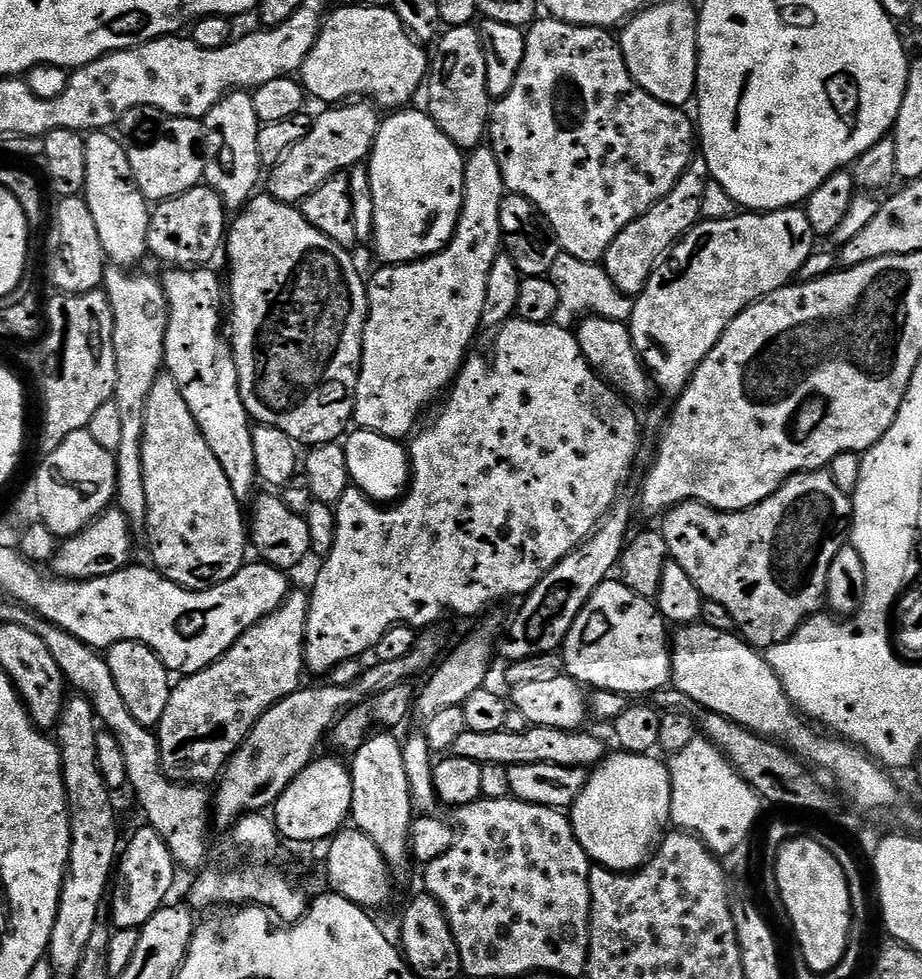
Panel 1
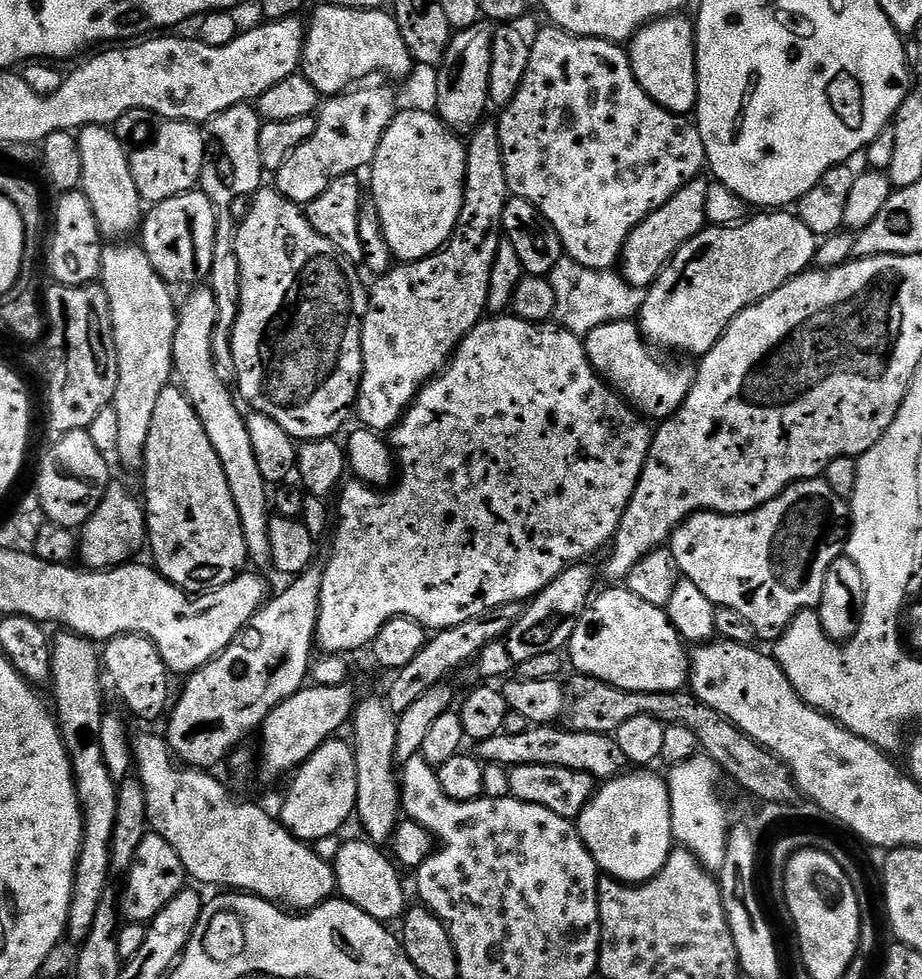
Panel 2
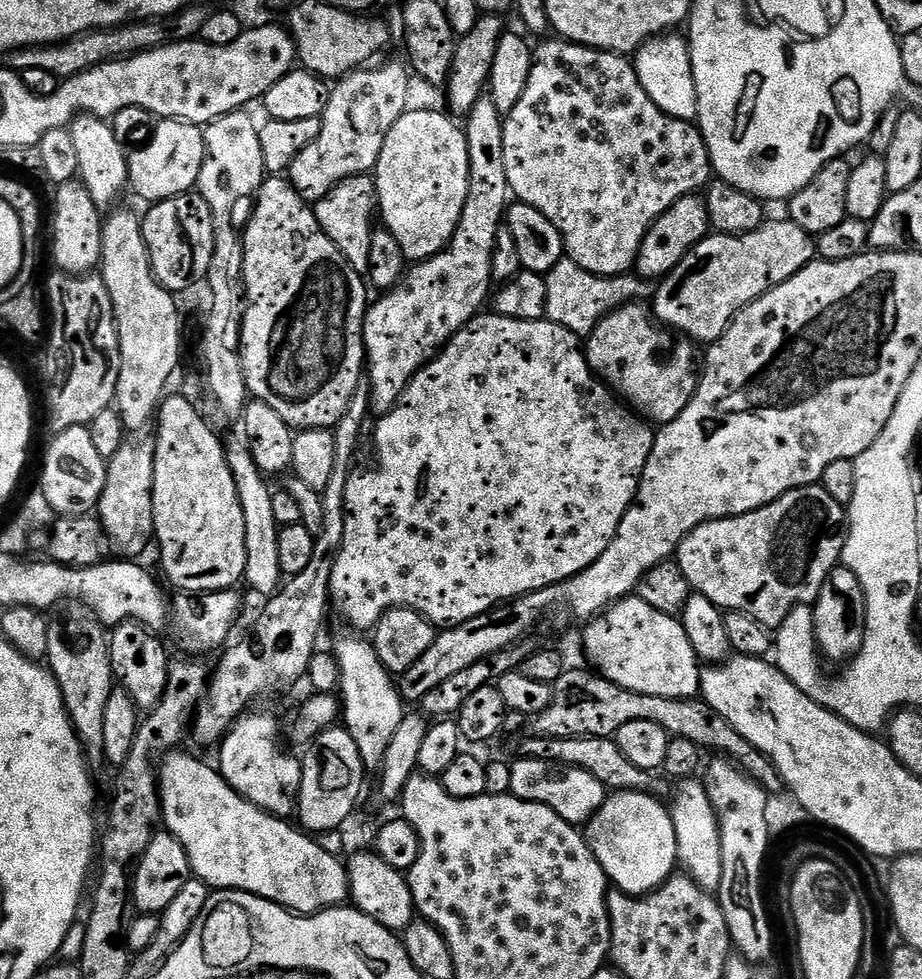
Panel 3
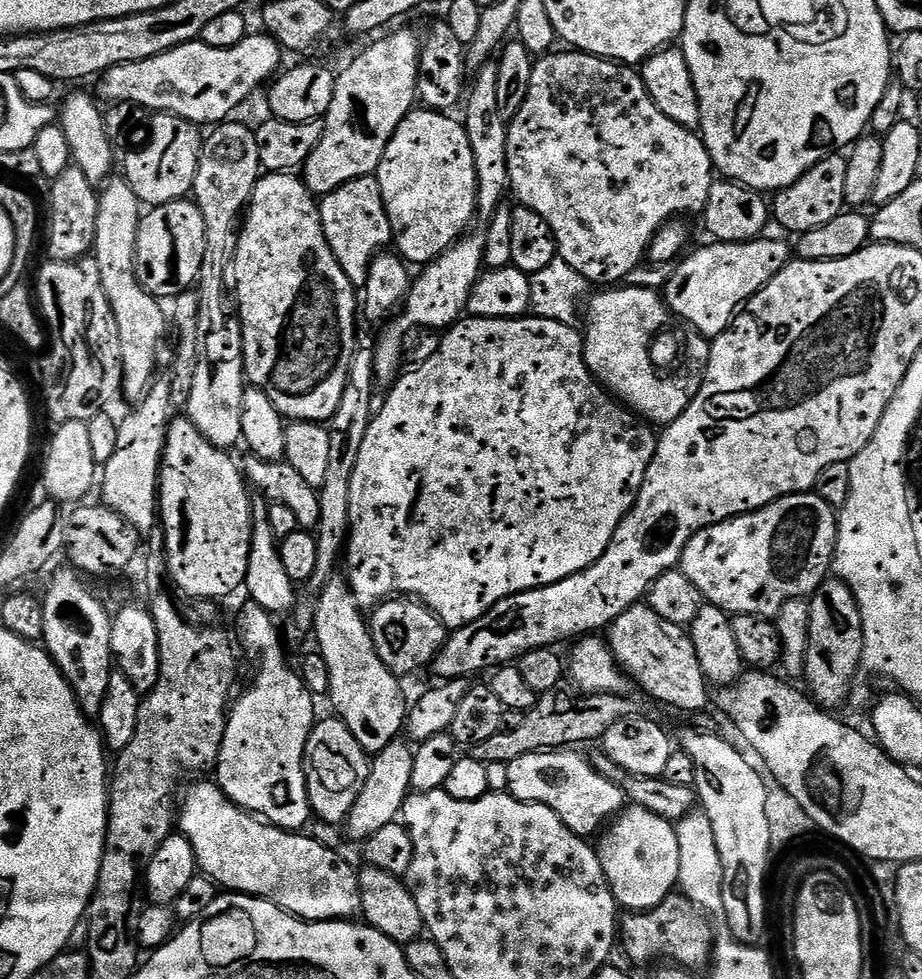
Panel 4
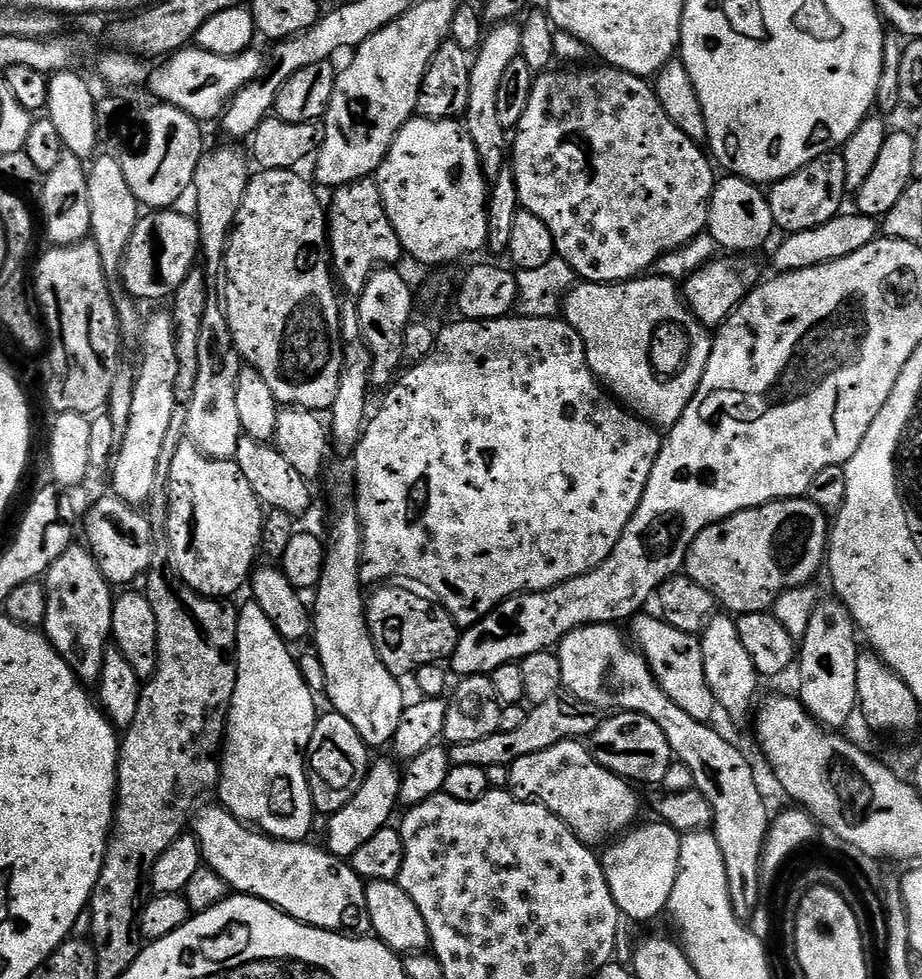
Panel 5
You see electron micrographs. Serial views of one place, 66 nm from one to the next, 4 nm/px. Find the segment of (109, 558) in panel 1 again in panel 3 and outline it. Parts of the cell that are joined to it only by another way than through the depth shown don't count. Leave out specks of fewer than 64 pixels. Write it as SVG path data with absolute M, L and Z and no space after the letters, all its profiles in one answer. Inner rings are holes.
M125 444L107 461L106 487L100 495L98 519L104 529L107 543L120 558L140 558L154 540L154 510L152 487L154 486L153 445Z

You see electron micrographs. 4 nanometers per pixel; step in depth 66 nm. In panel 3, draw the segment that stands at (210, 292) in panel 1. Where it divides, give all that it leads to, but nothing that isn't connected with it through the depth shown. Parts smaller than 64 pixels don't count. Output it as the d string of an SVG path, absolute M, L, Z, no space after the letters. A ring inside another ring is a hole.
M229 447L227 453L230 474L234 474L234 486L238 490L238 502L242 506L242 519L246 522L246 570L243 583L249 584L258 595L268 598L282 584L282 573L278 562L278 538L281 525L274 522L274 510L270 503L273 489L268 488L269 481L264 473L258 470L247 447Z

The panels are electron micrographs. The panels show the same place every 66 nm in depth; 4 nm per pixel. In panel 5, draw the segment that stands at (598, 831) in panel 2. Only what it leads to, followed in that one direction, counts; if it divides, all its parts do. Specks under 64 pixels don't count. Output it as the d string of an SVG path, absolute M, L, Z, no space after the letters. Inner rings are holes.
M655 822L633 827L627 834L621 835L615 842L609 843L602 852L602 863L610 894L618 906L621 917L632 920L652 920L659 912L663 913L670 902L670 890L674 890L674 878L678 878L680 861L681 833L674 831L669 824Z

